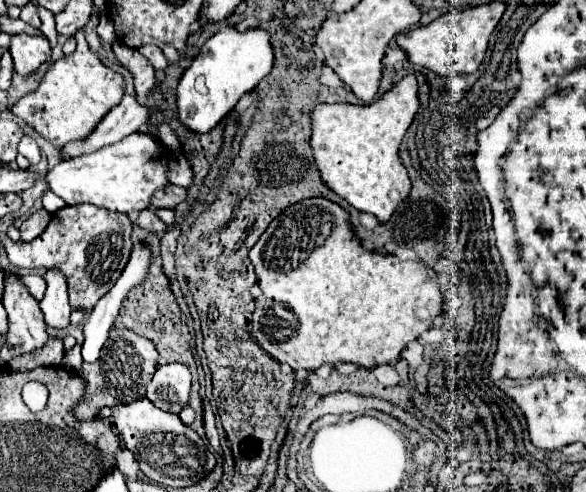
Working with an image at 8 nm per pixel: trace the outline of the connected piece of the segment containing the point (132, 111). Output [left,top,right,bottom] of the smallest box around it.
[60,95,148,159]

